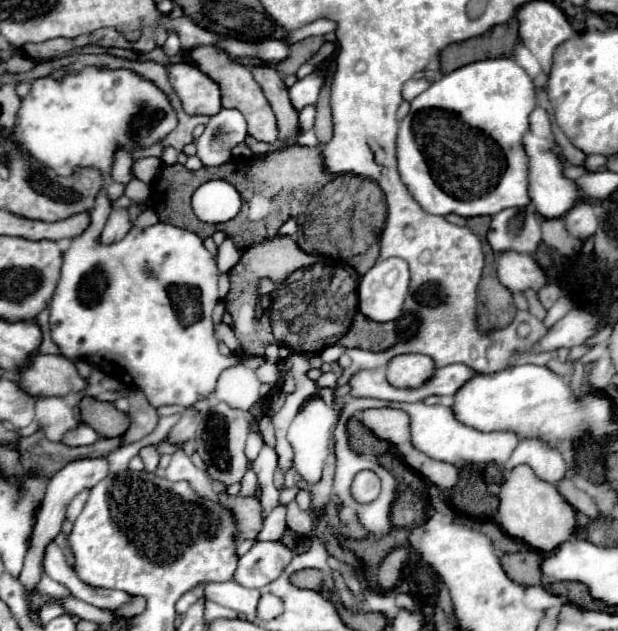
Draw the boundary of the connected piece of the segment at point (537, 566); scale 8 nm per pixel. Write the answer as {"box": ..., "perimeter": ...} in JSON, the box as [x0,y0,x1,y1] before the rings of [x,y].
{"box":[501,549,543,585],"perimeter":[[[525,549],[525,551],[517,551],[511,555],[503,555],[501,563],[507,571],[507,575],[519,583],[519,585],[541,585],[541,563],[543,557],[537,555],[537,551],[533,549]]]}

